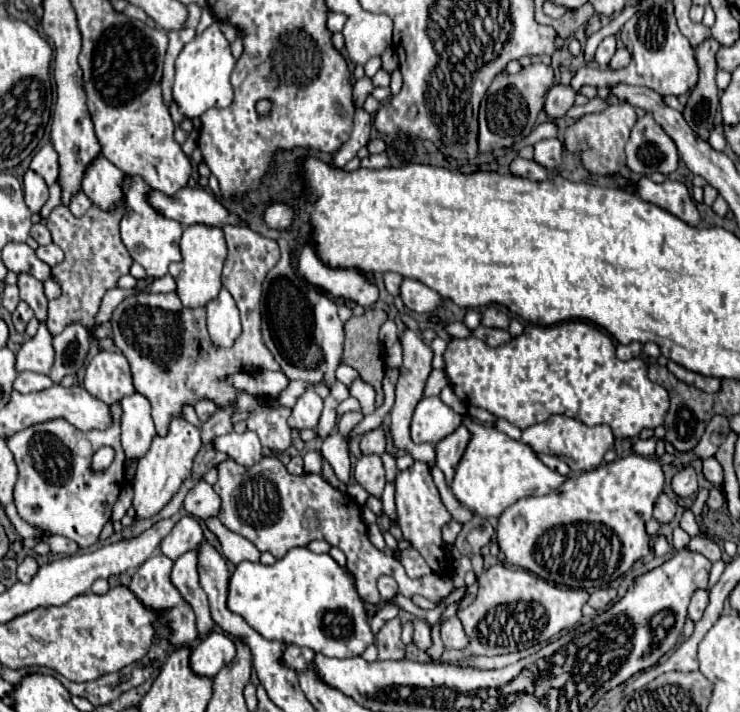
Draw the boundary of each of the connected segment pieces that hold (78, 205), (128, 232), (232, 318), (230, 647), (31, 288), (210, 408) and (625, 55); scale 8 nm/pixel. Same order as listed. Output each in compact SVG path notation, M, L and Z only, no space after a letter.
M79 192L77 196L73 196L73 200L71 200L71 204L69 204L69 210L71 210L71 214L73 216L83 216L87 210L89 210L89 206L91 206L91 202L89 202L89 198L83 194L83 192Z
M129 176L129 180L131 180L131 186L125 196L125 214L121 218L121 240L129 250L131 258L145 268L149 278L161 278L167 274L169 264L181 262L179 240L183 234L183 228L179 222L165 218L161 212L149 206L149 190L153 188L141 176Z
M221 288L219 296L207 304L207 330L217 348L233 346L241 334L239 310L227 288Z
M211 632L201 644L191 650L191 670L199 676L213 678L225 664L235 658L235 644L231 636Z
M19 274L17 286L21 290L21 300L31 306L35 318L39 322L47 322L47 298L43 294L43 284L31 274Z
M201 398L201 400L195 402L195 412L199 416L199 422L203 424L215 412L215 402L209 402L207 398Z
M619 48L619 50L615 52L615 56L611 58L611 62L609 62L609 68L613 68L613 70L617 70L617 68L625 68L629 62L631 62L631 54L629 54L629 50L627 50L627 48Z

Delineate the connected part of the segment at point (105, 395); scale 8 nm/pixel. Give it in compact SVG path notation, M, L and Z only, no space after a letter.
M99 352L85 370L83 386L89 394L109 406L135 392L129 364L121 352Z

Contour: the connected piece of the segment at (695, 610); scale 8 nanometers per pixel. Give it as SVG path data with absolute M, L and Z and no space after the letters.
M695 590L693 598L691 598L691 604L689 604L689 618L691 620L699 620L701 614L705 612L705 606L709 604L709 590Z

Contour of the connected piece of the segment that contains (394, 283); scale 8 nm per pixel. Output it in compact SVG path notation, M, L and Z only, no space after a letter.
M385 272L385 288L391 296L399 296L399 286L403 282L403 276L401 274L395 274L395 272Z

